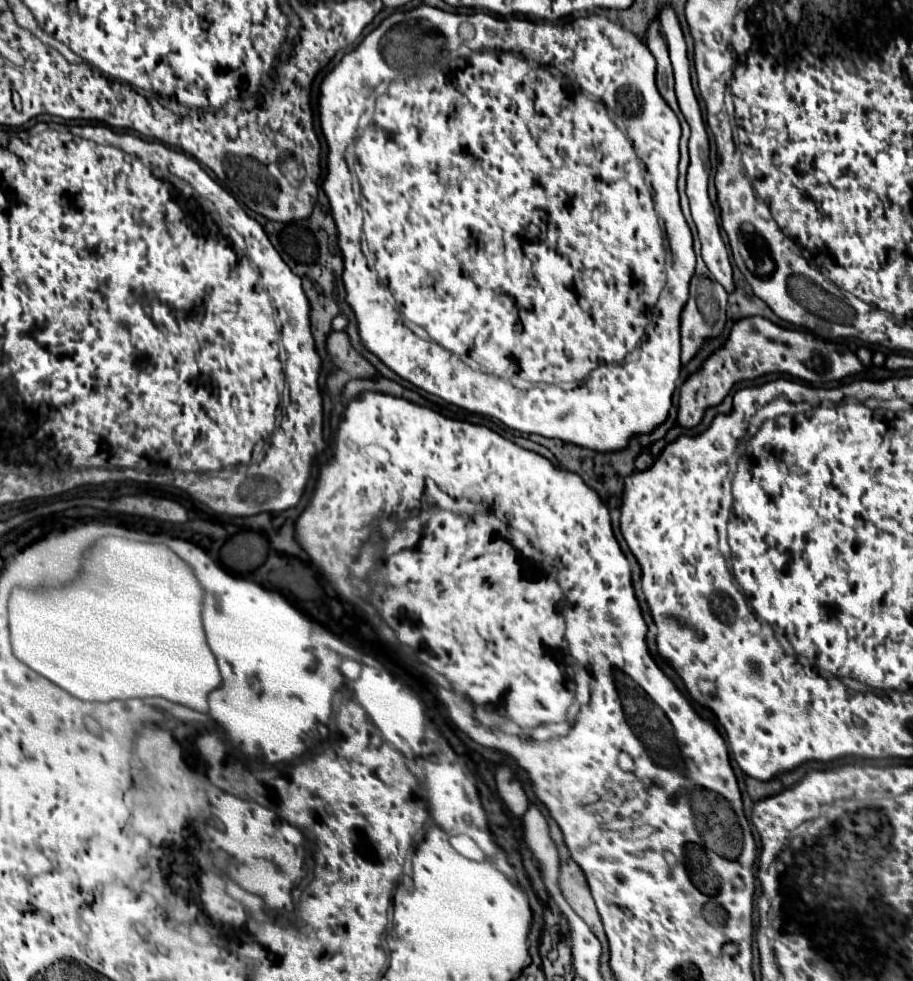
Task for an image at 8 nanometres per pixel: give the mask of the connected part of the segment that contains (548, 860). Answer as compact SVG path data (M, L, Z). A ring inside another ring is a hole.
M530 807L524 817L524 843L536 857L542 869L542 883L544 887L558 887L558 851L550 841L548 823L538 807Z

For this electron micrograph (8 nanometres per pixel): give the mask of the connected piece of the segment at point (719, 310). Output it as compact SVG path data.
M690 223L690 227L694 233L694 251L698 257L698 265L696 265L696 273L690 283L690 299L682 311L682 365L688 365L696 357L704 341L722 335L724 325L726 325L726 305L728 305L728 293L718 281L712 281L712 275L700 257L700 245L696 239L694 225Z

